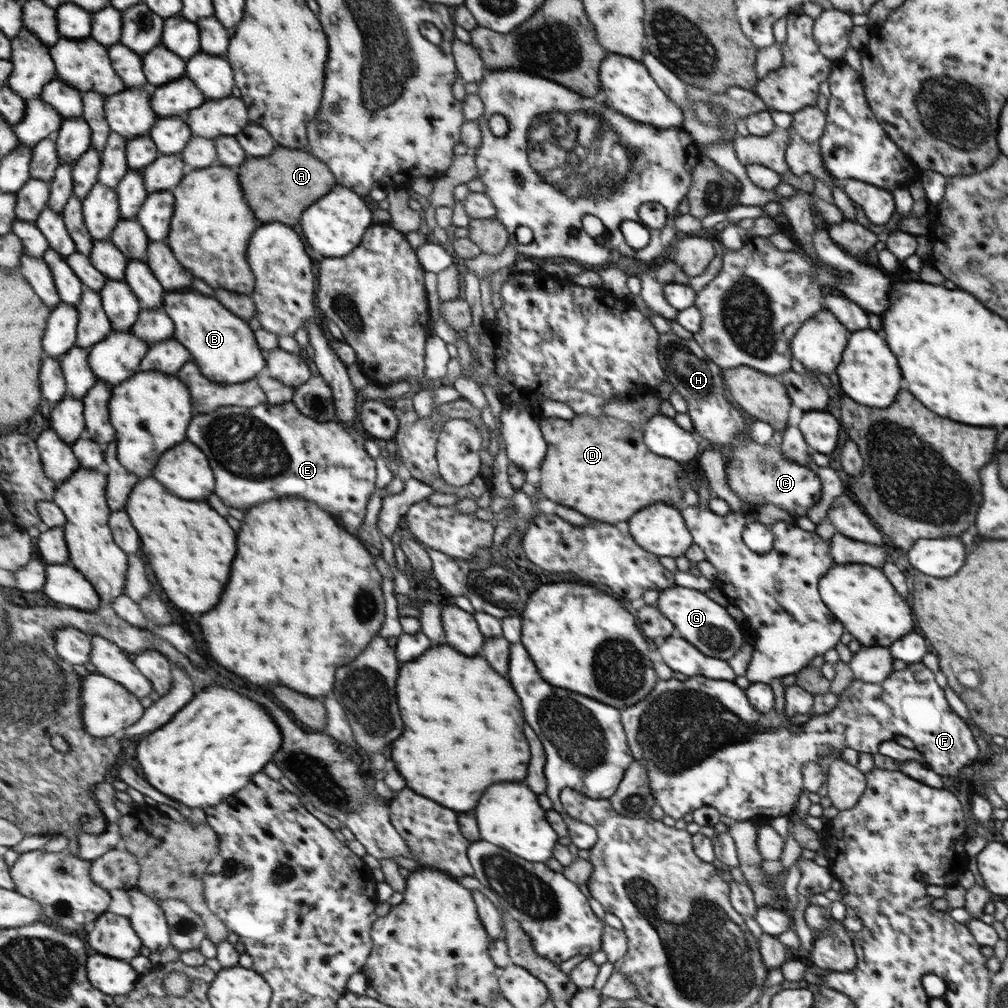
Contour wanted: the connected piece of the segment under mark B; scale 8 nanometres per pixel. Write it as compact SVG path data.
M195 290L169 292L164 300L165 312L175 322L174 338L191 352L201 372L215 384L241 384L259 377L268 366L266 353L256 340L247 320L225 308L221 300Z

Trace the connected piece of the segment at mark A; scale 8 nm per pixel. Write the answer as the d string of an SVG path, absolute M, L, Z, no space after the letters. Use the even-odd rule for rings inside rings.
M275 148L275 152L265 158L248 156L241 166L241 186L245 188L245 196L249 196L249 206L257 212L257 218L263 222L299 224L301 212L311 206L309 202L319 200L338 184L335 174L323 162L309 150L301 152L289 148Z

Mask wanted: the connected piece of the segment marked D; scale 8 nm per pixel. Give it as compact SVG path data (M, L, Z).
M577 414L571 420L541 417L541 428L545 428L545 440L549 440L549 456L545 457L545 464L540 464L539 490L545 494L547 500L557 504L569 506L579 510L587 518L595 518L607 524L621 524L624 526L631 514L639 508L661 502L679 508L679 488L675 486L675 476L679 476L679 461L663 456L653 456L644 444L643 428L631 428L623 420L603 414L600 418Z

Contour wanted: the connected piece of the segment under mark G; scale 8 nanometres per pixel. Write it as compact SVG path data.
M673 585L658 591L655 606L675 626L679 636L684 637L689 644L695 645L705 656L727 661L741 646L743 638L735 628L733 618L725 611L725 607L715 604L701 591Z

